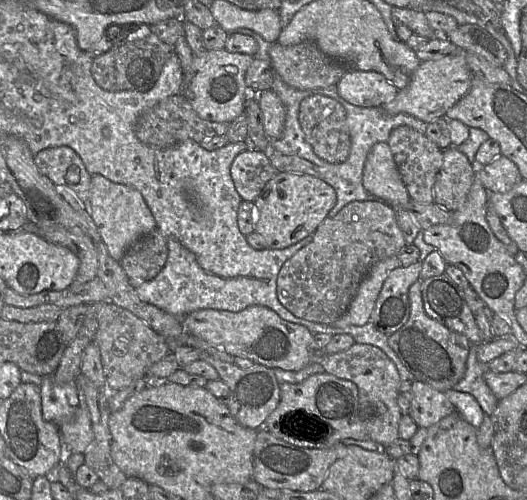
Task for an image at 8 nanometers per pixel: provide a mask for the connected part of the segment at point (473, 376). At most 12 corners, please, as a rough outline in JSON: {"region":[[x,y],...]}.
{"region":[[471,346],[463,378],[453,389],[471,394],[491,416],[499,399],[484,379],[488,364]]}

